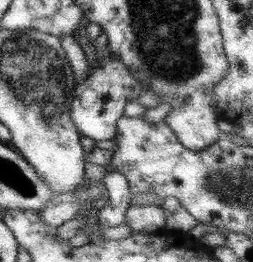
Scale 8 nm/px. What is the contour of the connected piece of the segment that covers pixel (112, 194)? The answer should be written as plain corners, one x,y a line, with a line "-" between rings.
114,169
103,176
103,183
106,193
109,194
109,201
98,210
99,224
103,228
108,228
127,223
127,208
133,196
127,178

